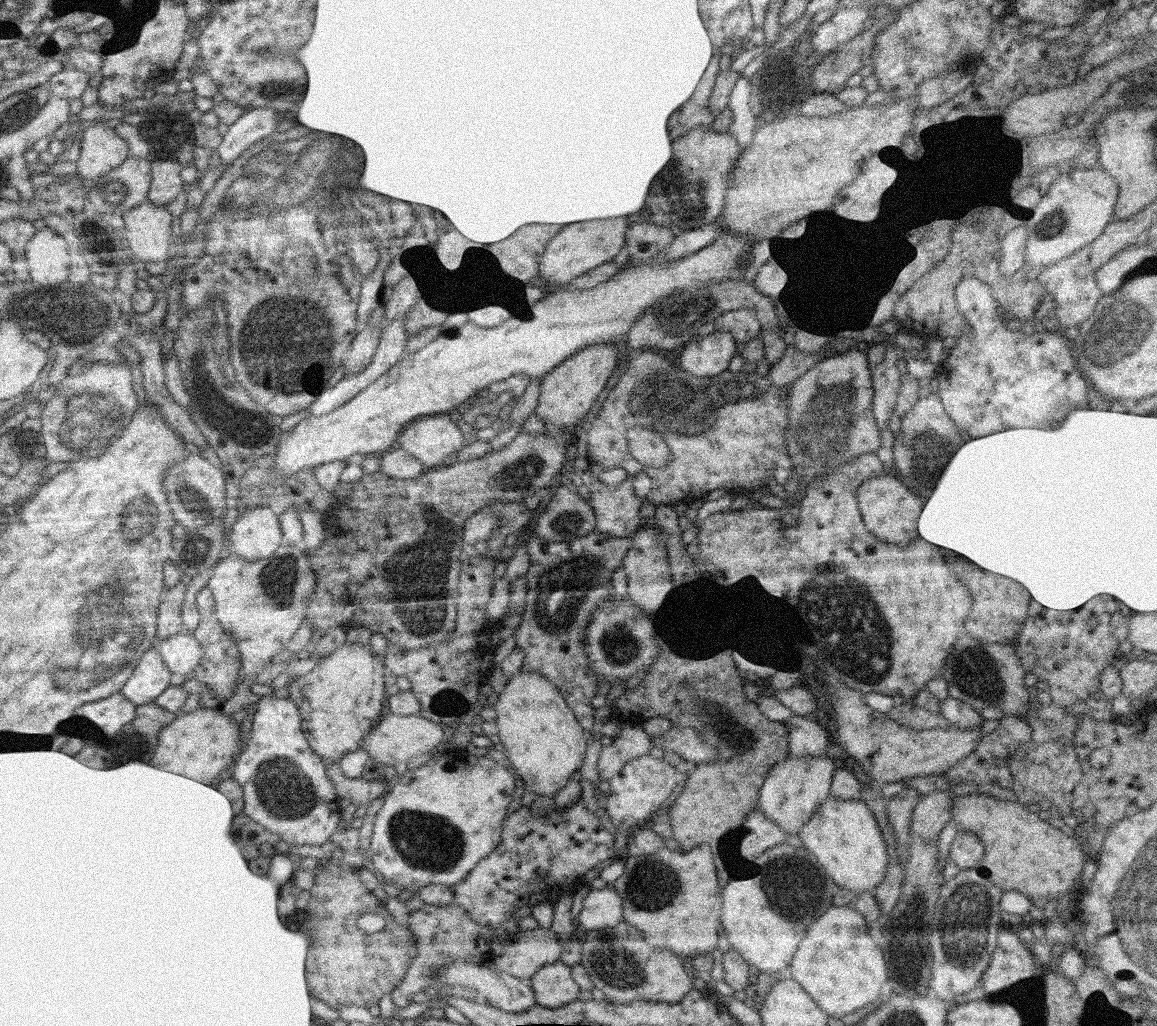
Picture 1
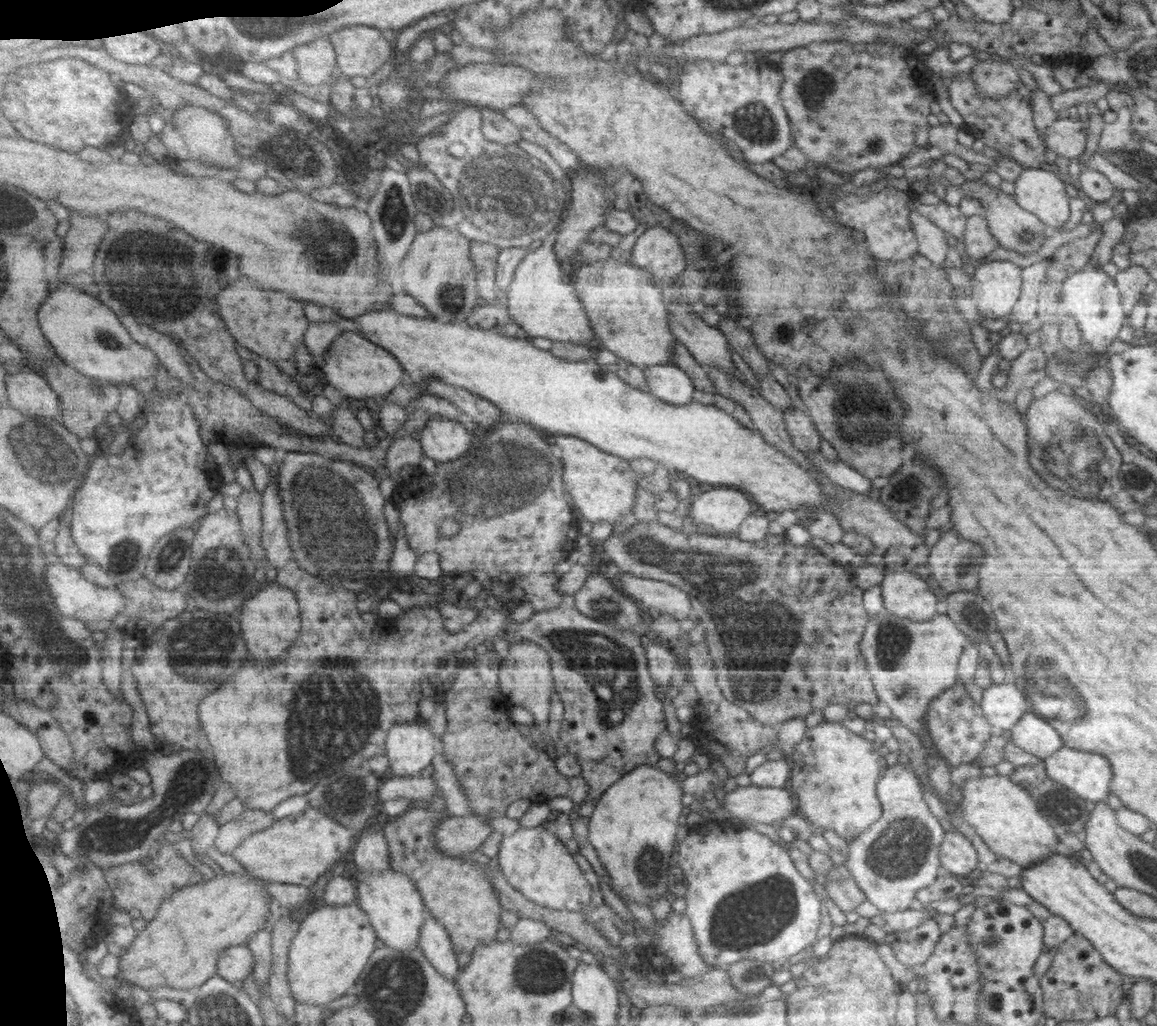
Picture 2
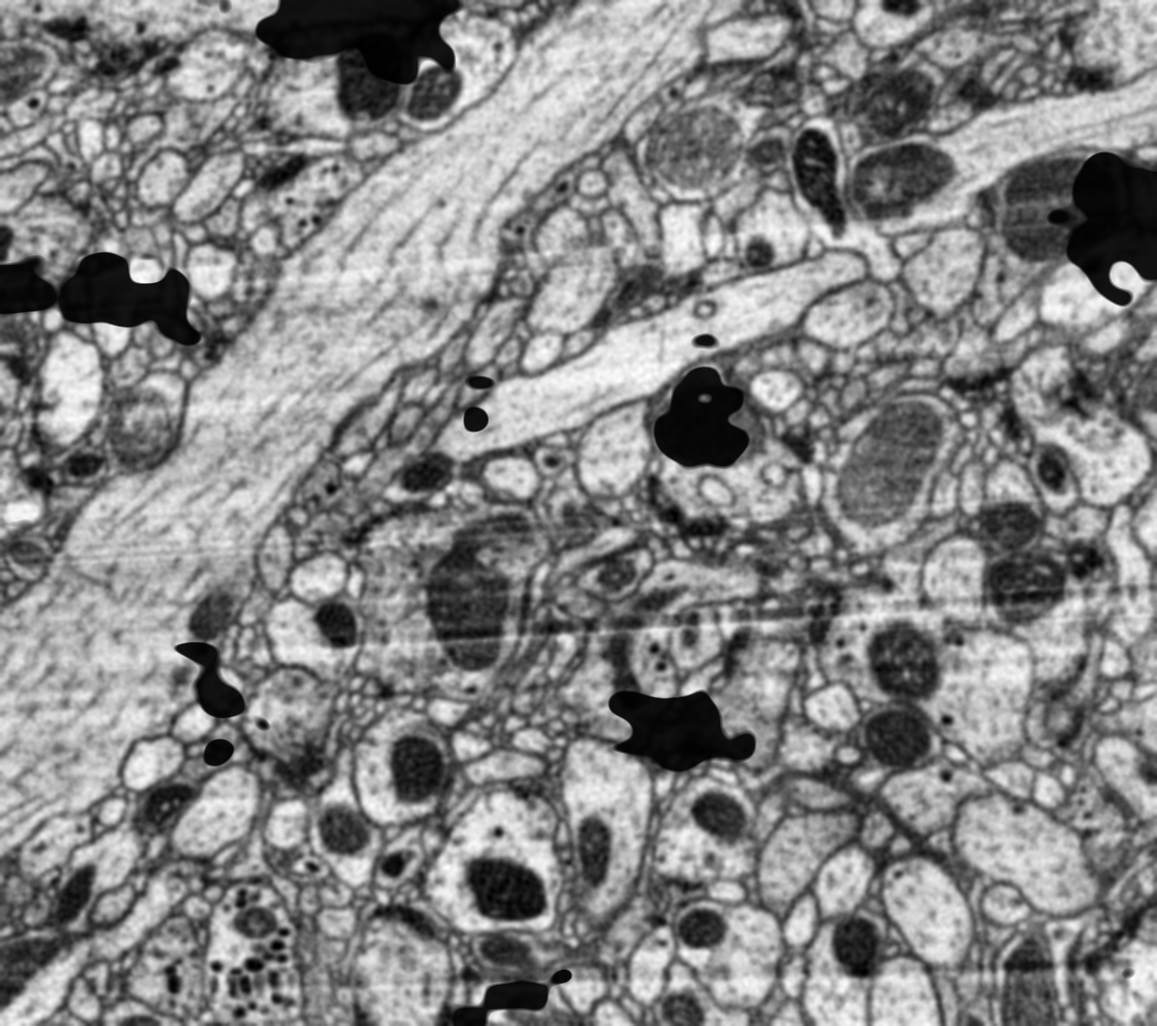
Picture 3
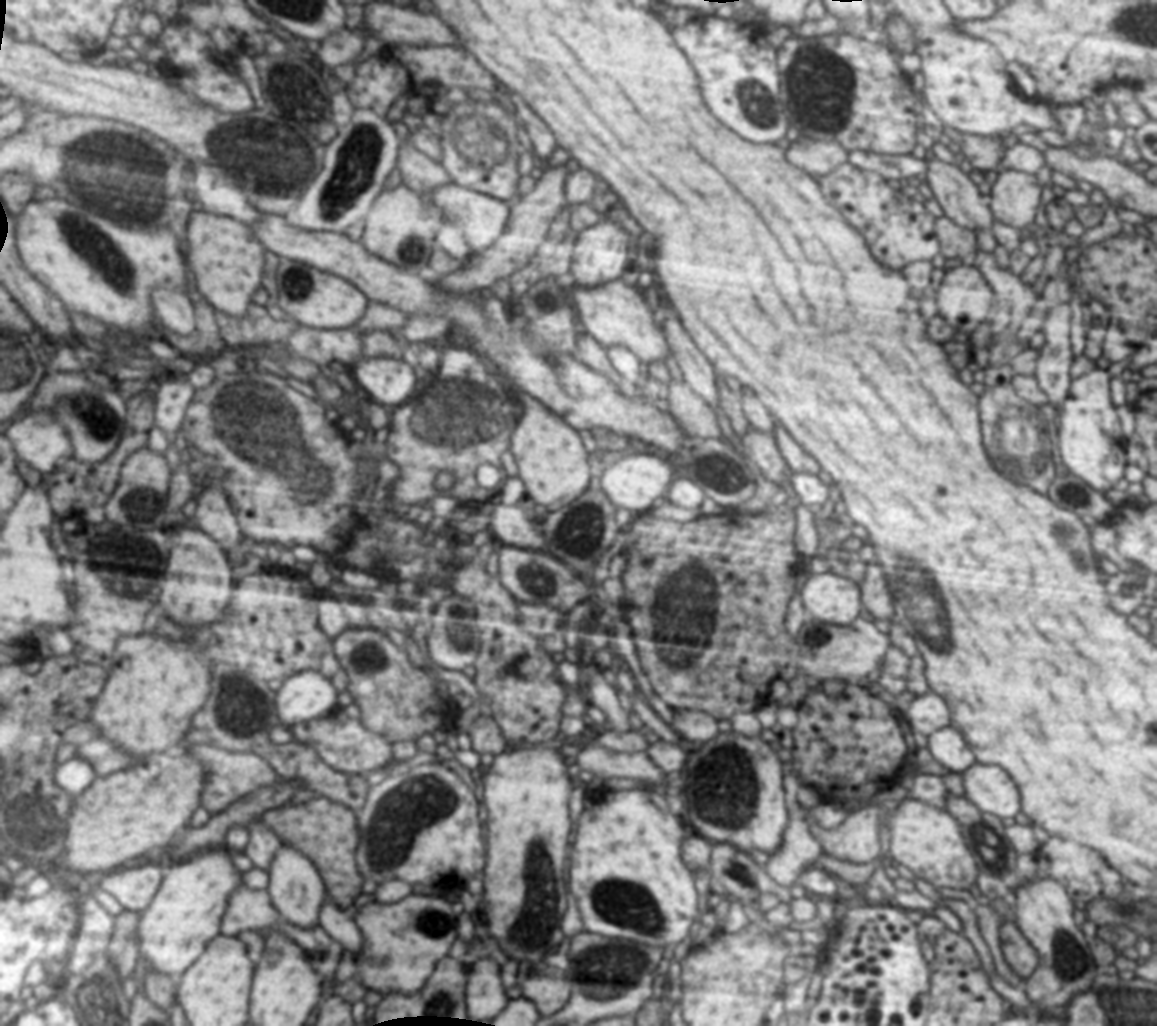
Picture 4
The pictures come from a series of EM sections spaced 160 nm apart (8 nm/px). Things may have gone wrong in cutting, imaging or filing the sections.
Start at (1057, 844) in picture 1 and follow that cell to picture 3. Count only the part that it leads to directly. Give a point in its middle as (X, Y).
(1013, 842)

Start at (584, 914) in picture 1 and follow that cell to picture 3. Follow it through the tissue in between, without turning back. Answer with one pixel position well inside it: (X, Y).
(648, 965)

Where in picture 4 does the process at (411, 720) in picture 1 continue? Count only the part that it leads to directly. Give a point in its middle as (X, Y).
(597, 762)

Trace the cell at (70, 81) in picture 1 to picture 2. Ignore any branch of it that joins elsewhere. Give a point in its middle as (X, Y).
(1065, 138)

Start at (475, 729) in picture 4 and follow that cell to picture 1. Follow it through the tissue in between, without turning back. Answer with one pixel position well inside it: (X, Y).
(696, 685)

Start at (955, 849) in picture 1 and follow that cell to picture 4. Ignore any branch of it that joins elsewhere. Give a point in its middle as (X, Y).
(134, 889)

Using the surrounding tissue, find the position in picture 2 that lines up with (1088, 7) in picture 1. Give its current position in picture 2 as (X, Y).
(46, 119)

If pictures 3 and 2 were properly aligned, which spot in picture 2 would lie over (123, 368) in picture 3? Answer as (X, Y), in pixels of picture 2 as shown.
(1091, 380)

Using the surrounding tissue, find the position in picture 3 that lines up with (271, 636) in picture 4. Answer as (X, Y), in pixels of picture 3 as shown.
(877, 655)

